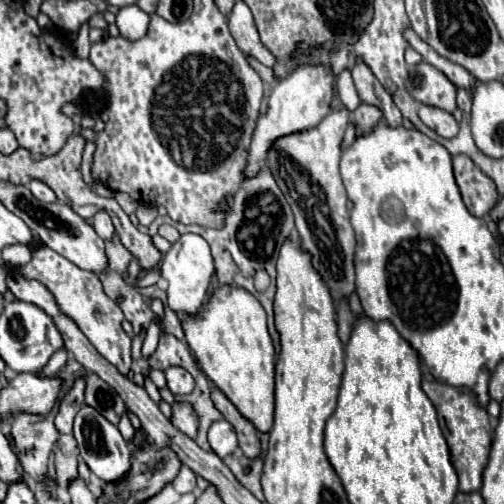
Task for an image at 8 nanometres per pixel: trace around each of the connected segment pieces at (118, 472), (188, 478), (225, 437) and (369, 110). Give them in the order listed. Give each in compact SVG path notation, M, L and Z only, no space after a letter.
M83 404L79 408L79 412L73 420L73 434L77 440L79 456L87 462L91 472L97 474L101 480L115 482L131 468L131 450L129 450L127 442L123 440L121 432L117 430L117 426L109 424L109 420L105 420L105 416L101 416L95 408L89 408L87 404Z
M183 466L181 472L179 472L179 476L177 476L175 482L173 482L173 488L175 488L179 494L185 494L185 492L197 492L195 480L197 480L195 472L193 472L191 468L185 468L185 466Z
M217 420L211 424L209 428L209 444L213 448L213 452L219 458L225 458L227 454L231 454L239 444L237 444L237 434L235 428L227 422L227 420Z
M359 104L359 108L353 112L353 120L357 124L357 136L369 132L377 120L381 118L381 110L377 106L371 106L371 104Z

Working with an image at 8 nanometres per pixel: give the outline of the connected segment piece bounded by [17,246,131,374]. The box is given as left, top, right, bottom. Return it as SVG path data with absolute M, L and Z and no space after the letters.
M39 246L37 250L33 250L33 258L27 264L17 266L17 272L23 278L41 282L57 300L57 306L61 308L61 312L79 326L79 330L87 336L87 340L97 348L97 352L105 360L117 366L117 370L123 374L131 370L131 338L121 328L121 322L125 316L121 308L103 292L103 286L97 274L77 268L73 262L53 252L49 246Z

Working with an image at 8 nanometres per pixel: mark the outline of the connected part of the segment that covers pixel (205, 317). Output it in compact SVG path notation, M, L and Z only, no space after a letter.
M225 284L209 294L195 316L181 314L179 318L187 346L207 378L255 424L259 432L269 432L273 424L275 350L267 332L265 310L259 300L245 288Z

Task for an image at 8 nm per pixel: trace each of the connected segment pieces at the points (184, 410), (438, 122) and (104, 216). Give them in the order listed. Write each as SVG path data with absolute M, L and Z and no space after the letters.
M173 402L173 414L171 414L171 424L185 432L189 438L197 438L197 428L199 428L199 418L189 402Z
M421 104L419 106L419 118L423 120L425 126L435 130L443 138L453 138L459 132L459 124L453 118L453 114L445 112L441 108L433 108L433 106Z
M101 210L101 212L95 212L95 216L91 218L91 222L93 222L93 228L95 228L95 232L101 236L101 238L105 238L105 240L111 240L111 236L113 236L113 222L109 220L109 214L105 212L105 210Z

